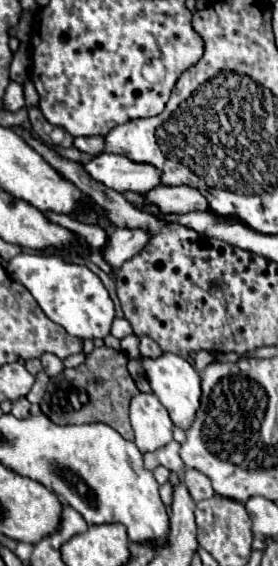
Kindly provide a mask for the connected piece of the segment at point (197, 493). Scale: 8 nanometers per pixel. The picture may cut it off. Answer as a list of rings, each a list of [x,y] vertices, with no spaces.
[[[186,470],[184,472],[184,484],[188,486],[188,490],[196,502],[214,496],[214,488],[212,488],[210,480],[204,474],[200,474],[198,470]]]

